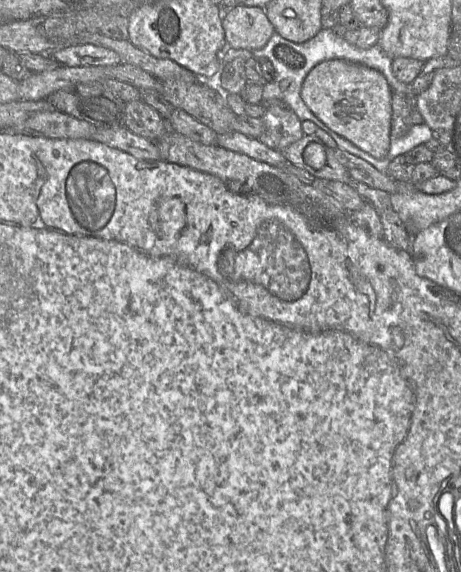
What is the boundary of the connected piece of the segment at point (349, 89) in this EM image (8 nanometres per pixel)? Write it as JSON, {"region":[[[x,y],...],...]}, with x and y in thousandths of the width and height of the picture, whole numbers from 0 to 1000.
{"region":[[[744,103],[703,107],[664,133],[653,170],[722,231],[816,278],[837,273],[846,257],[850,159],[822,124]]]}

